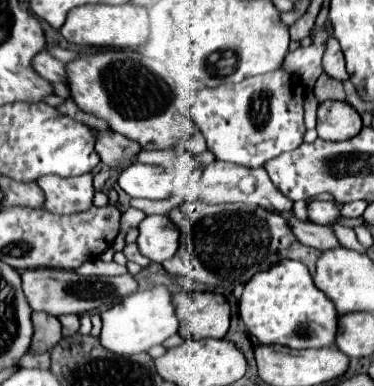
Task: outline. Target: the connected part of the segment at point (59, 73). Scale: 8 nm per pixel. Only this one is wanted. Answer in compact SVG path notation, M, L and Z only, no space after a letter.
M41 51L35 55L33 59L33 67L35 71L45 77L51 83L67 83L67 71L65 71L65 63L61 63L59 59L55 59L53 55L49 55L47 51Z

